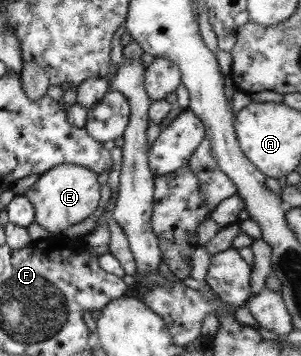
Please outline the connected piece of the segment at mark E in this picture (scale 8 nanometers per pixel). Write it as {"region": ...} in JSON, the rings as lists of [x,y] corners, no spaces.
{"region":[[[75,164],[55,165],[39,175],[24,196],[33,205],[33,222],[49,232],[49,237],[58,236],[67,227],[80,223],[95,211],[99,201],[97,174]]]}

